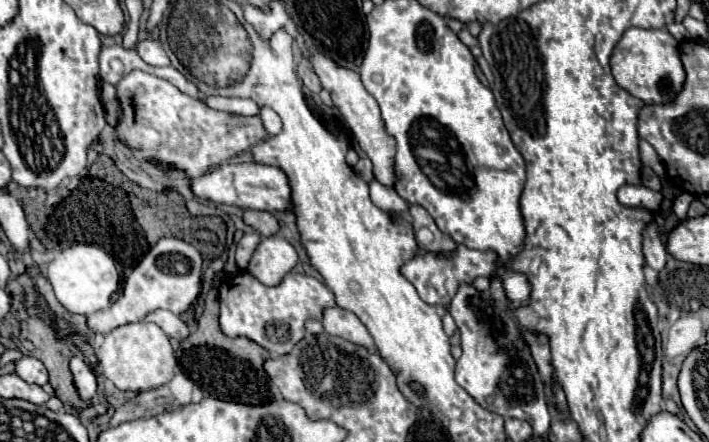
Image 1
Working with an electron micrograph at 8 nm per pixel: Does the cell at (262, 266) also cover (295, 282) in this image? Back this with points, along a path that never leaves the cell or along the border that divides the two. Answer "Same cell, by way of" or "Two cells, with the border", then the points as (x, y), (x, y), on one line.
Two cells, with the border (246, 270), (265, 285), (275, 286), (281, 282), (281, 279), (289, 271), (297, 269)

